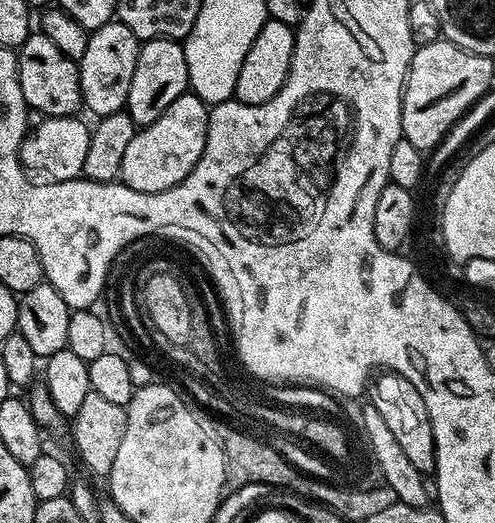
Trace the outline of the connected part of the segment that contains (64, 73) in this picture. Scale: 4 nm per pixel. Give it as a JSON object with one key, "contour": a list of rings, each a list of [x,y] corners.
{"contour":[[[42,31],[32,32],[23,44],[18,46],[19,82],[23,98],[28,106],[43,117],[69,117],[78,114],[83,105],[83,96],[79,86],[79,67],[69,60]]]}

